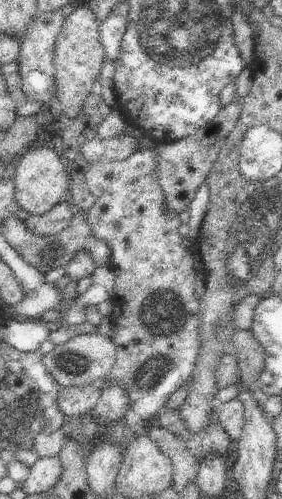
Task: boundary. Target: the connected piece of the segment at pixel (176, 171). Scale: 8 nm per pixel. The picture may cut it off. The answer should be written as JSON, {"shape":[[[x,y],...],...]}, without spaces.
{"shape":[[[235,99],[224,106],[211,122],[208,122],[195,134],[173,142],[157,142],[156,149],[160,152],[160,155],[156,164],[156,177],[165,193],[168,210],[179,214],[189,208],[198,186],[201,186],[203,181],[207,180],[219,151],[225,146],[226,138],[238,123],[243,107],[243,101]]]}

